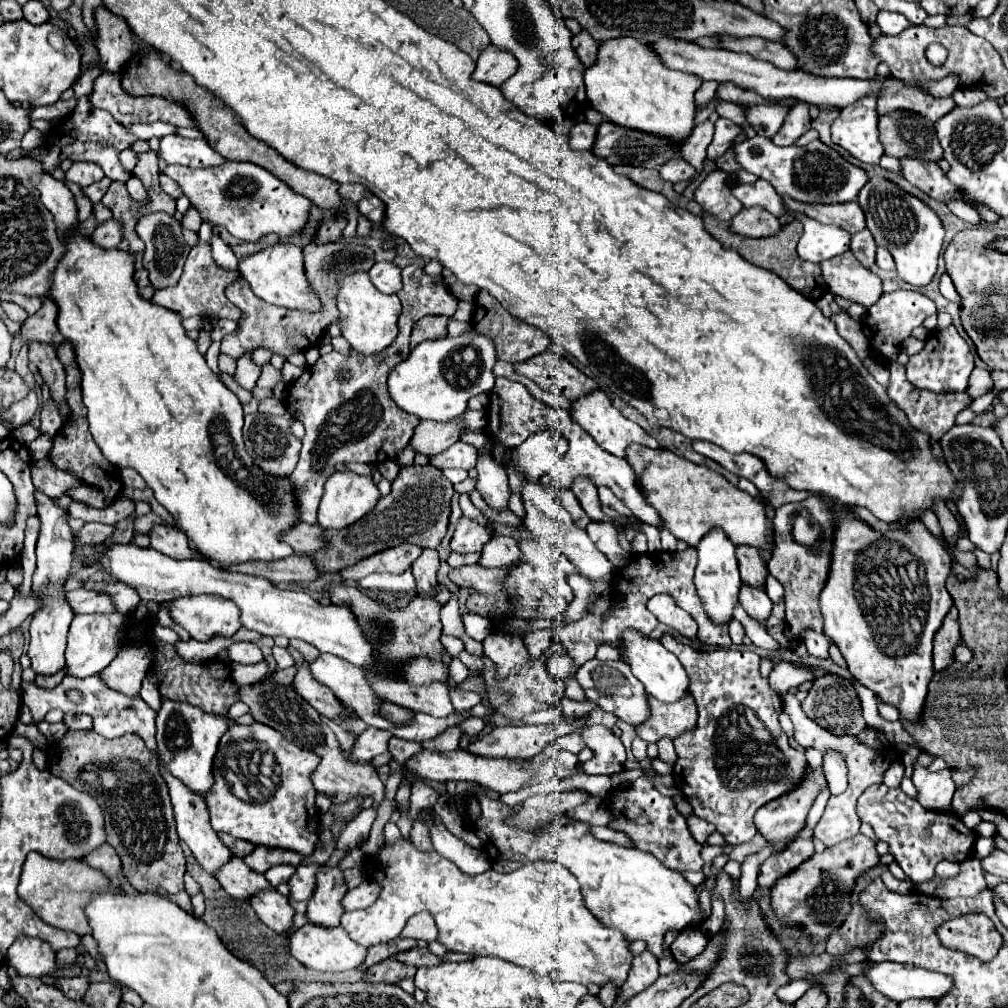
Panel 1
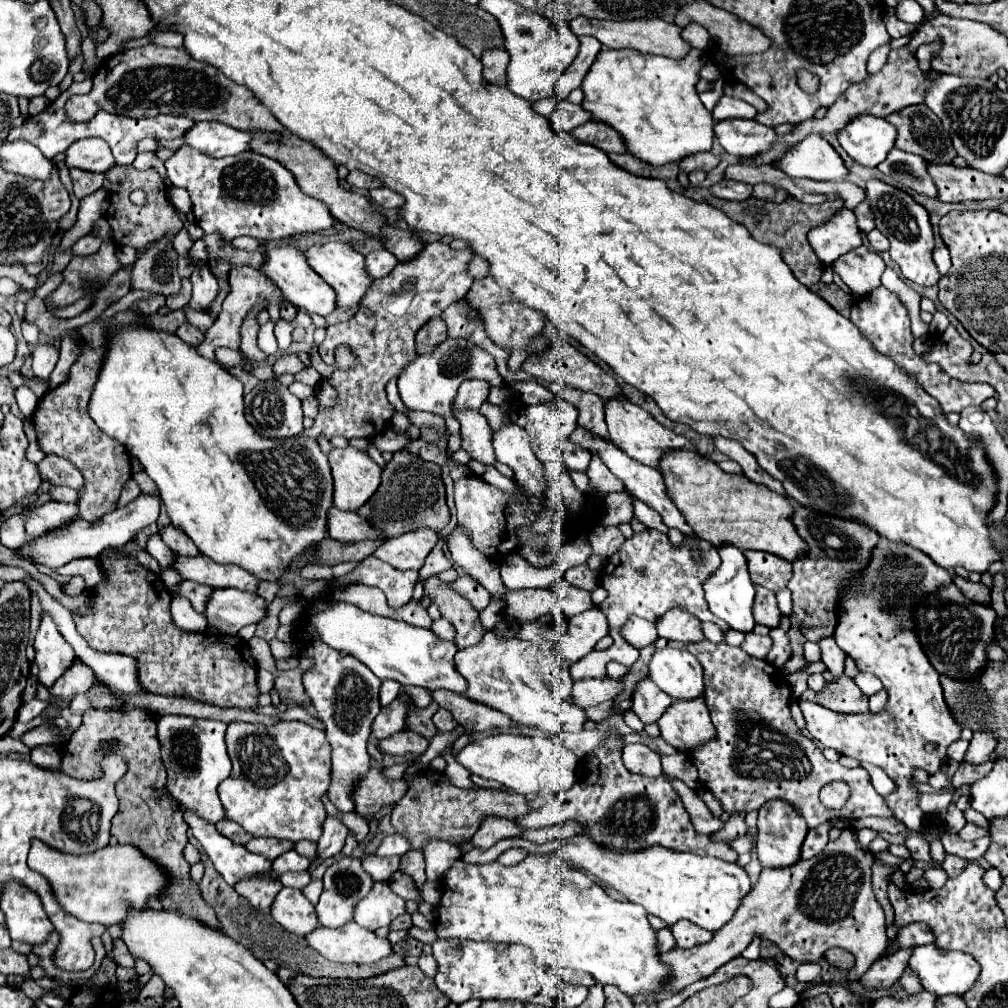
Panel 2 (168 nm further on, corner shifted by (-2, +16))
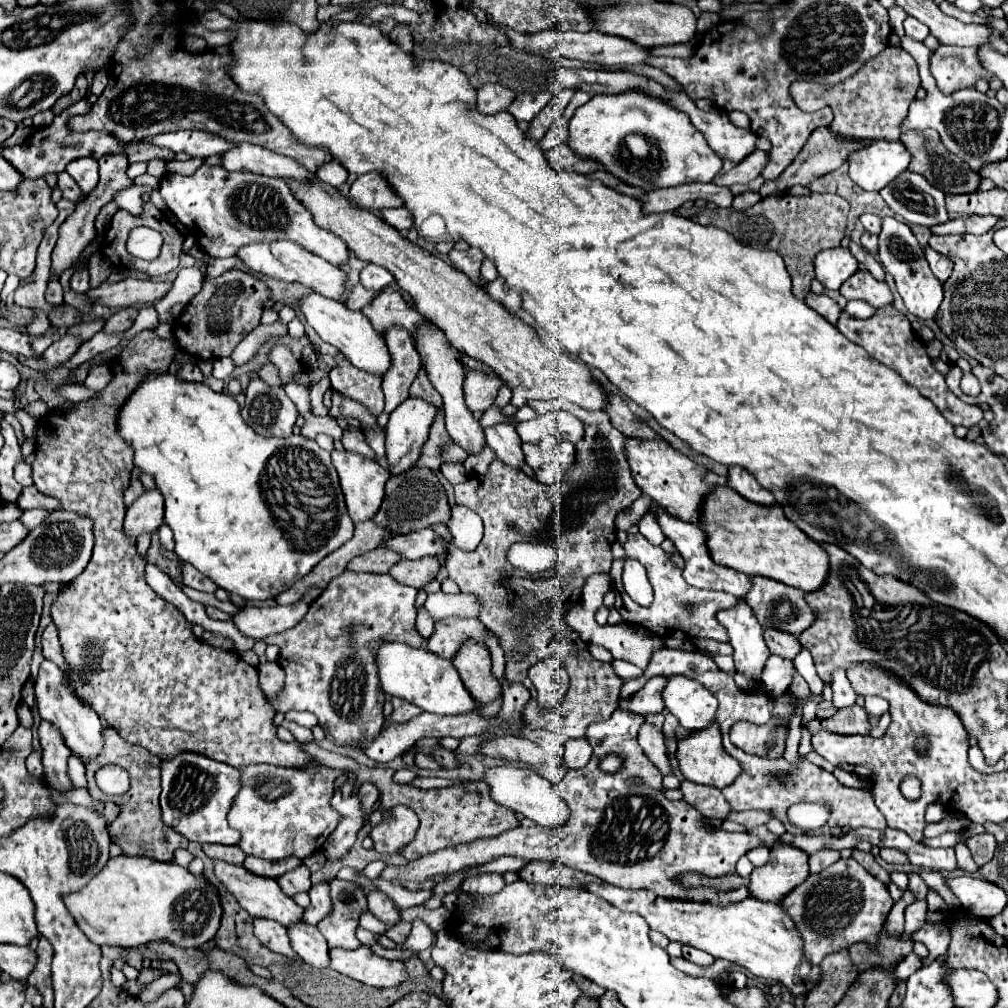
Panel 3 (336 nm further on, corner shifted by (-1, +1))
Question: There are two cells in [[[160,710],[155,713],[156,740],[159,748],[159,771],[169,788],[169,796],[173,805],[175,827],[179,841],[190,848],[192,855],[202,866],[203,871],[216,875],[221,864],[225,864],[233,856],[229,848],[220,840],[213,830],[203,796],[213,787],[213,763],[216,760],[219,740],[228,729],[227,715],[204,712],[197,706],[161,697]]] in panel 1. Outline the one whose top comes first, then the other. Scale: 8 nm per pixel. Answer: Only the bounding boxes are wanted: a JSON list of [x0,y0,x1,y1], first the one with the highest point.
[[155,697,228,796],[158,758,233,875]]

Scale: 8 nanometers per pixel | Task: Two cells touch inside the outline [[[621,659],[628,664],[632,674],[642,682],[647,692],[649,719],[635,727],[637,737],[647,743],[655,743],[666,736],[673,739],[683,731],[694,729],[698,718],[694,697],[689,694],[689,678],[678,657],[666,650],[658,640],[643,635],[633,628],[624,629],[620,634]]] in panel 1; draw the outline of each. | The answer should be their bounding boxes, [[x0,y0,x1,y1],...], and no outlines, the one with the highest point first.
[[620,628,689,703],[635,691,698,743]]

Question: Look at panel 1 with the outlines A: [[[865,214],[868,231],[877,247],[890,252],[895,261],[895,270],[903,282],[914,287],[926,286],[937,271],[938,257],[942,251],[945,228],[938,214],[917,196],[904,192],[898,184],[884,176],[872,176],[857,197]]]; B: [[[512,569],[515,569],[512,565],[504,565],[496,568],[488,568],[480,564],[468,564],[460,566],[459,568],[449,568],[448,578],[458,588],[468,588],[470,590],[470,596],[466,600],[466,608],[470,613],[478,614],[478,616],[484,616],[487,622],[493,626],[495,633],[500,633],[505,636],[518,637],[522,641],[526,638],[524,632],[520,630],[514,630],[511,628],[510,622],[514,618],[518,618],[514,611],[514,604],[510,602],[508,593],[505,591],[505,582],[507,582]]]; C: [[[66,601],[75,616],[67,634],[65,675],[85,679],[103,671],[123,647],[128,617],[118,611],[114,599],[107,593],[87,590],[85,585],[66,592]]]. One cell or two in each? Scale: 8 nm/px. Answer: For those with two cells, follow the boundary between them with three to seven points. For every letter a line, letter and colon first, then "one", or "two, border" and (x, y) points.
A: one
B: one
C: two, border (117, 611), (96, 612), (75, 614)

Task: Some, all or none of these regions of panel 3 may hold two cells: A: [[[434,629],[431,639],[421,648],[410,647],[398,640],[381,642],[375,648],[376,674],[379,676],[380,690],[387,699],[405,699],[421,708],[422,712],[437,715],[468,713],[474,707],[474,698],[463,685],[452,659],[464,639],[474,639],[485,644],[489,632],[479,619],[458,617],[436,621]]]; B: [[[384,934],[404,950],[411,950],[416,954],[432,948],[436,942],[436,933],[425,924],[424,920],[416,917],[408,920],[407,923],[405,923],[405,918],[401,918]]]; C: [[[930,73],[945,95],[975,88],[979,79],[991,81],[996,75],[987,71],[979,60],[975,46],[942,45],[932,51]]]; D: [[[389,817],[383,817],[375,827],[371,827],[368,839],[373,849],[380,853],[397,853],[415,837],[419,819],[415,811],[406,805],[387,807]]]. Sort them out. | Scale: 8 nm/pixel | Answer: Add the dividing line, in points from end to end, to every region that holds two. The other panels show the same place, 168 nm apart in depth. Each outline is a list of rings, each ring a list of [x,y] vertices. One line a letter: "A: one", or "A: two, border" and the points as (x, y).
A: two, border (425, 645), (432, 653), (440, 654), (451, 660)
B: two, border (411, 920), (410, 930), (401, 946)
C: one
D: one

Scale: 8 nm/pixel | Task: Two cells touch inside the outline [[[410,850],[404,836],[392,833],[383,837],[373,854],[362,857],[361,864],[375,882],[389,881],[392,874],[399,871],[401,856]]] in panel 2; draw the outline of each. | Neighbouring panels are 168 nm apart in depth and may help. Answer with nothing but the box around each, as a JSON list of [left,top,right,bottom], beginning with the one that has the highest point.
[[373,833,410,857],[361,855,401,882]]

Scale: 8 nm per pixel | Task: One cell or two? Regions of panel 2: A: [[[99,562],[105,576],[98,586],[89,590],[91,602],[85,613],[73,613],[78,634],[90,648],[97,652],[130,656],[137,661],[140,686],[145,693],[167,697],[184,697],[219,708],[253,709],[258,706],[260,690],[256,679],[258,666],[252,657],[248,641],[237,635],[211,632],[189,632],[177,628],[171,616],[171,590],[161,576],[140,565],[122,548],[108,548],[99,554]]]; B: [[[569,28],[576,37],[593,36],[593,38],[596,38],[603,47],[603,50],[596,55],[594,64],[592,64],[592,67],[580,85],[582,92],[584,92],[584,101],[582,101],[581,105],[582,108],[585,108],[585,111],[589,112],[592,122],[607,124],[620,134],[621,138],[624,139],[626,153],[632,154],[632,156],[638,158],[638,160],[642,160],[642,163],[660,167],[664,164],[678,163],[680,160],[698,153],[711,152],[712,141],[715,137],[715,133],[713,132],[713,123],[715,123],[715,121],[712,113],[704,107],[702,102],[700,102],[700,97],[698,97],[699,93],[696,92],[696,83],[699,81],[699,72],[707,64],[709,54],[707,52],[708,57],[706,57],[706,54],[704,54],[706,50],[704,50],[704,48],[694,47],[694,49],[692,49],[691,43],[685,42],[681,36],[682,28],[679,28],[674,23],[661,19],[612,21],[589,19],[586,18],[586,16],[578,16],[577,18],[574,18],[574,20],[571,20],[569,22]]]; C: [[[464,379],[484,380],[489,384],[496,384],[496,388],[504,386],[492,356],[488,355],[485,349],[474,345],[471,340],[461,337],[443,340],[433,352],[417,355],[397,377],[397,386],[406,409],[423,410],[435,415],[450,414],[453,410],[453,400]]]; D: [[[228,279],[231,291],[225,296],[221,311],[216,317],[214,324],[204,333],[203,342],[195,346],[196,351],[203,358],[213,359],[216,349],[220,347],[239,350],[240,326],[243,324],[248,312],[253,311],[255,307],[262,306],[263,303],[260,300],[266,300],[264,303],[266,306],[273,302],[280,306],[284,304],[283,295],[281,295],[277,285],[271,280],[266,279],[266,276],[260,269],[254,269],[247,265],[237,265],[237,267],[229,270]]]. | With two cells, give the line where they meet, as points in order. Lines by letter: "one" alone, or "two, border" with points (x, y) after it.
A: one
B: two, border (603, 49), (630, 48), (642, 53), (664, 55), (673, 58), (681, 58), (692, 49)
C: one
D: one

